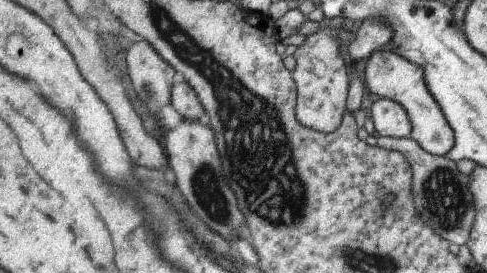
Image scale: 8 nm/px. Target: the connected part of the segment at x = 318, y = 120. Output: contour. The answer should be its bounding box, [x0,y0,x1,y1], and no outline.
[295,17,349,133]

